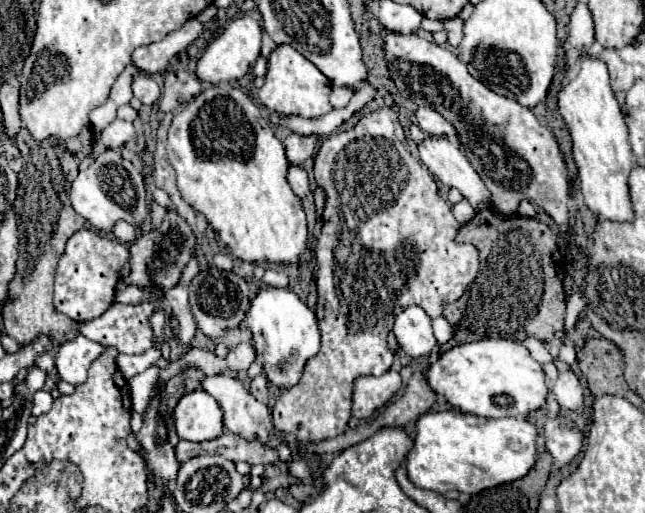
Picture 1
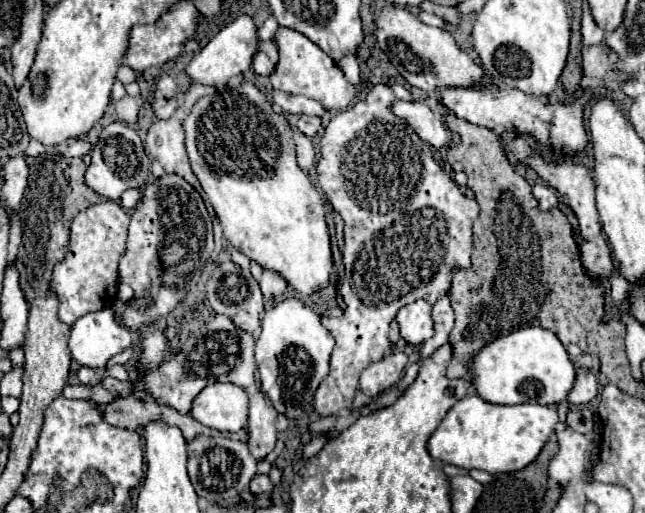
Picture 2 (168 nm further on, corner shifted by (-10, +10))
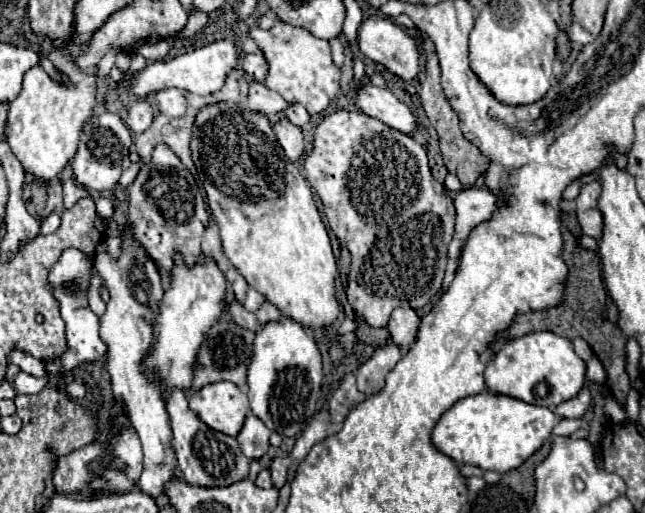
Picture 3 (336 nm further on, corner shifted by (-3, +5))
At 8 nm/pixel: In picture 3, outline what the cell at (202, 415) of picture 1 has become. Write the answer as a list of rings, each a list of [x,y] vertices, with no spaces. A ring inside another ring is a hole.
[[[215,382],[187,394],[189,408],[213,430],[237,436],[249,414],[247,394],[233,382]]]

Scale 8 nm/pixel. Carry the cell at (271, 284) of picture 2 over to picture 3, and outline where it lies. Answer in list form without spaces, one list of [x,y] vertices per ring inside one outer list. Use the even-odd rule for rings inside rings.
[[[263,302],[263,306],[257,310],[257,320],[261,322],[261,326],[265,324],[265,322],[277,322],[277,320],[281,320],[281,312],[271,304],[271,302]]]

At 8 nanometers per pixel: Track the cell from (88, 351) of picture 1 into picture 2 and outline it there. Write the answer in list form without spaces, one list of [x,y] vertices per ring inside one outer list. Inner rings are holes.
[[[102,309],[80,317],[72,325],[68,347],[78,365],[98,369],[118,353],[132,345],[134,337],[128,329],[114,321],[112,309]]]

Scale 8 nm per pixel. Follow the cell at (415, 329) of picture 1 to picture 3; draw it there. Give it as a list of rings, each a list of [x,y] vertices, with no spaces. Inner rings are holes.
[[[399,306],[399,308],[395,308],[393,314],[391,314],[391,320],[389,320],[389,324],[387,324],[393,342],[395,342],[399,348],[407,350],[407,348],[415,342],[415,338],[417,338],[419,322],[421,322],[421,320],[419,320],[419,316],[417,316],[417,312],[415,312],[413,308],[409,308],[409,306]]]

